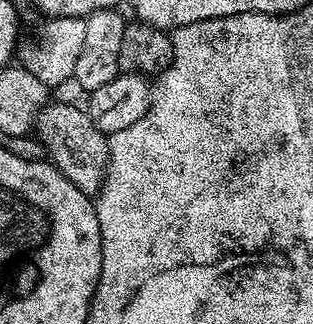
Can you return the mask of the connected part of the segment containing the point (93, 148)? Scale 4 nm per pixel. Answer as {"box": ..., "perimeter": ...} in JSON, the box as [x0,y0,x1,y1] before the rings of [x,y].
{"box":[36,103,110,195],"perimeter":[[[47,103],[38,115],[36,137],[46,148],[49,160],[71,183],[91,195],[97,194],[110,162],[110,143],[107,134],[100,132],[96,123],[92,123],[85,108]]]}

